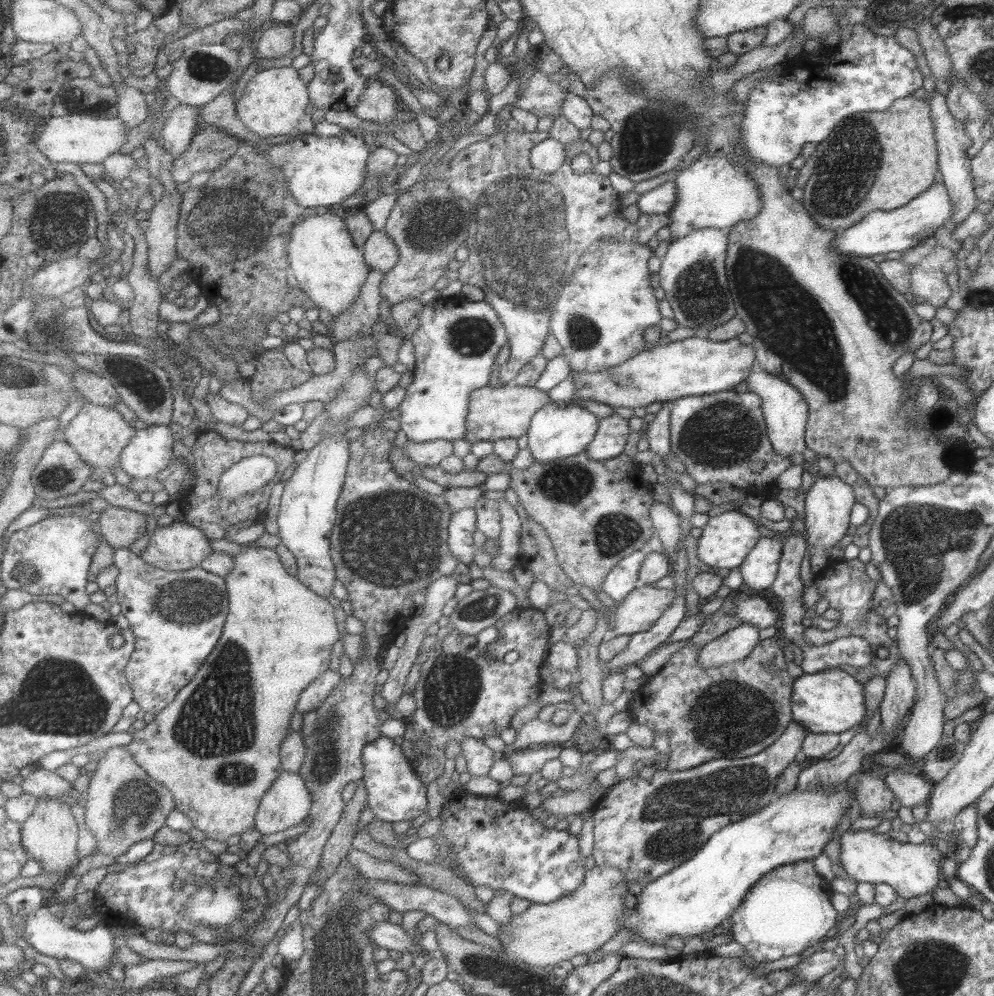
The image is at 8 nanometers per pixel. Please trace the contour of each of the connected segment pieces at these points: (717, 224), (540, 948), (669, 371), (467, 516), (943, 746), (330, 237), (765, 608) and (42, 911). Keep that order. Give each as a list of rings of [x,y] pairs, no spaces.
[[[703,151],[699,157],[677,173],[675,183],[675,204],[667,213],[669,224],[663,235],[669,243],[688,236],[692,230],[701,228],[729,229],[739,222],[747,222],[761,212],[759,187],[749,177],[742,164],[725,158],[716,152]]]
[[[595,865],[586,870],[581,884],[567,896],[549,904],[530,903],[525,911],[512,915],[508,923],[500,925],[502,935],[498,938],[506,955],[521,961],[523,964],[537,968],[551,968],[561,960],[569,960],[571,956],[598,951],[599,948],[620,930],[618,918],[626,909],[621,895],[628,892],[623,875],[612,866],[600,867]]]
[[[693,335],[671,343],[654,343],[653,348],[643,349],[625,362],[604,368],[599,372],[571,371],[571,377],[574,377],[572,382],[577,389],[573,399],[599,401],[610,407],[622,406],[632,409],[636,406],[647,406],[651,402],[667,403],[682,396],[699,396],[733,390],[739,382],[746,380],[747,375],[755,366],[753,347],[750,344],[742,344],[737,337],[725,341],[714,341],[707,337]]]
[[[464,508],[452,516],[450,522],[450,549],[463,563],[473,564],[475,554],[475,532],[478,529],[478,514],[473,508]]]
[[[951,737],[941,738],[921,761],[921,775],[932,783],[939,782],[960,759],[964,743]]]
[[[331,212],[295,222],[289,253],[290,273],[299,282],[299,287],[311,297],[317,308],[327,310],[335,318],[347,312],[359,298],[371,271],[363,249],[355,245],[342,213]]]
[[[757,595],[745,598],[734,597],[734,615],[743,623],[755,628],[777,627],[779,624],[779,611],[771,606],[765,599]]]
[[[45,904],[37,912],[24,917],[24,939],[43,957],[52,956],[58,960],[73,959],[93,972],[107,970],[107,966],[113,964],[112,958],[117,952],[119,942],[109,932],[109,926],[105,926],[102,922],[99,922],[94,929],[89,931],[79,931],[68,921],[59,918],[48,904]]]

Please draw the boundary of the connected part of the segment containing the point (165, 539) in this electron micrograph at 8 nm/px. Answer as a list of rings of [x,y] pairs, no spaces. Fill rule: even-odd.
[[[183,520],[156,529],[141,556],[157,568],[181,572],[199,566],[212,552],[206,532]]]

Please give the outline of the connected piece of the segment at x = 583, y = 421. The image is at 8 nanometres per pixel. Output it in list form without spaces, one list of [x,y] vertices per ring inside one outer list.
[[[571,401],[550,402],[541,407],[530,420],[526,432],[527,446],[535,463],[552,462],[584,452],[597,430],[598,419]]]

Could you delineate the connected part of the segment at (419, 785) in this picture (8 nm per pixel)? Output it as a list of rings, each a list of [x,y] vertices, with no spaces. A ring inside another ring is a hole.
[[[382,736],[371,742],[365,747],[363,758],[365,776],[361,780],[364,780],[370,795],[368,807],[376,818],[393,823],[415,820],[423,814],[429,816],[426,784],[418,772],[413,771],[403,748],[395,744],[395,740]]]

